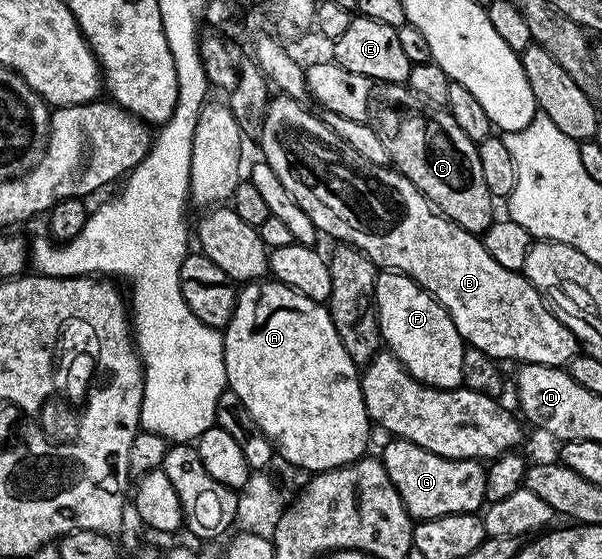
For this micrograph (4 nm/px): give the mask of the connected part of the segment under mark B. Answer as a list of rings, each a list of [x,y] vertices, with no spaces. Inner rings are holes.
[[[279,93],[277,97],[271,97],[266,103],[266,111],[262,118],[262,132],[260,135],[260,142],[262,142],[261,157],[270,165],[272,172],[276,172],[276,176],[280,176],[280,184],[284,184],[284,188],[290,193],[292,200],[296,200],[296,204],[300,204],[300,208],[304,208],[304,212],[308,212],[308,220],[312,220],[312,224],[318,230],[319,235],[326,237],[327,234],[330,238],[338,238],[334,240],[337,240],[339,243],[363,250],[372,259],[375,266],[382,270],[395,270],[397,274],[407,274],[417,286],[428,291],[446,309],[448,316],[456,324],[456,332],[460,332],[462,341],[466,346],[480,348],[480,352],[484,352],[496,360],[507,358],[508,361],[514,362],[513,364],[540,364],[541,366],[557,366],[562,368],[573,360],[575,354],[579,353],[580,350],[578,338],[568,327],[560,324],[558,315],[550,309],[546,299],[526,279],[525,274],[517,270],[500,268],[500,264],[496,264],[496,260],[492,260],[492,256],[488,256],[488,252],[484,248],[479,235],[468,233],[467,230],[460,228],[455,222],[450,221],[449,218],[438,213],[431,206],[430,201],[399,170],[395,170],[393,165],[381,166],[380,164],[372,164],[372,160],[364,160],[364,156],[360,156],[360,152],[356,152],[356,148],[352,148],[352,144],[348,144],[340,137],[326,121],[321,117],[317,118],[312,111],[305,110],[302,107],[303,103],[299,99],[292,98],[289,94],[283,93]]]

